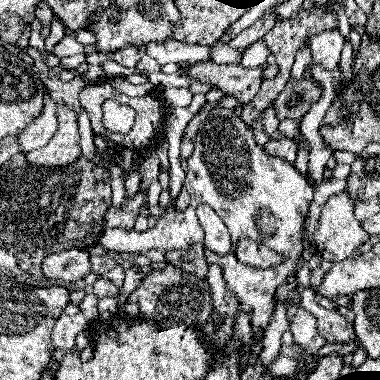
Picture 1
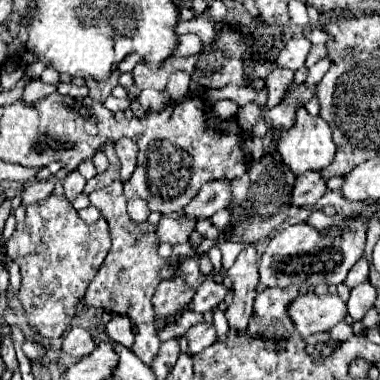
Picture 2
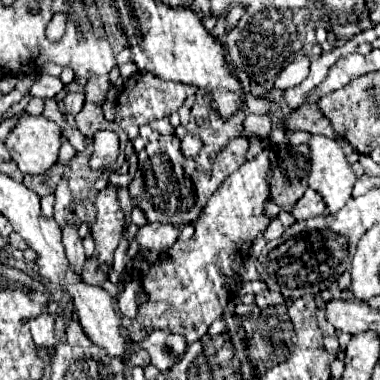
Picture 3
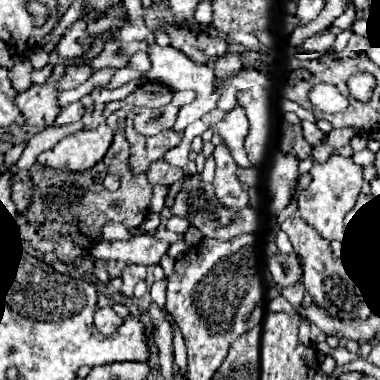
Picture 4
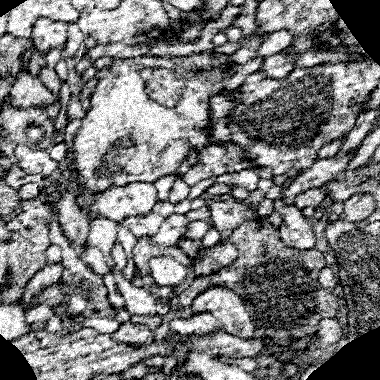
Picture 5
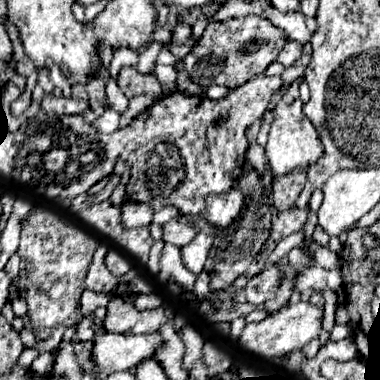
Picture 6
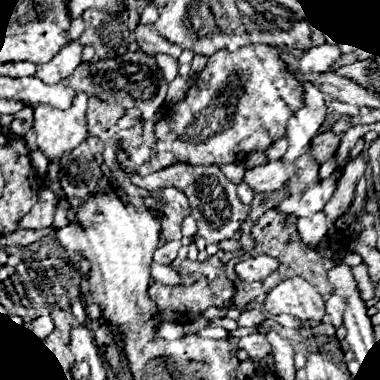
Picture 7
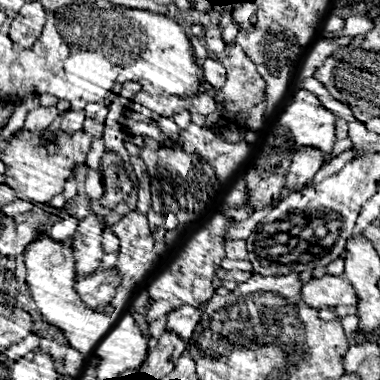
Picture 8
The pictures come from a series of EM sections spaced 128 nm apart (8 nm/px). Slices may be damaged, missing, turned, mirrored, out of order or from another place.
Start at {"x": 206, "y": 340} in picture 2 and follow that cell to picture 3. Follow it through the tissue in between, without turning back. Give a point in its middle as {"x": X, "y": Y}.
{"x": 165, "y": 348}

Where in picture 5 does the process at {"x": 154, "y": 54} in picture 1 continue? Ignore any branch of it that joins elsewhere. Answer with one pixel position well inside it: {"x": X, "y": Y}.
{"x": 39, "y": 282}

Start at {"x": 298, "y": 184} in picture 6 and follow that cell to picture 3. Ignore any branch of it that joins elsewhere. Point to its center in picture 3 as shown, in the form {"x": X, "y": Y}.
{"x": 311, "y": 205}

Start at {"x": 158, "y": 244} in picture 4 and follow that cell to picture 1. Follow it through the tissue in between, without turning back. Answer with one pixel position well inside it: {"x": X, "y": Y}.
{"x": 69, "y": 267}

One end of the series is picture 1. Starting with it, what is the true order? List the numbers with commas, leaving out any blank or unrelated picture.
1, 5, 4, 7, 3, 8, 2, 6

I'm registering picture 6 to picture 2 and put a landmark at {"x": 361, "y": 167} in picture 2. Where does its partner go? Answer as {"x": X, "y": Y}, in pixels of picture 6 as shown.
{"x": 352, "y": 175}

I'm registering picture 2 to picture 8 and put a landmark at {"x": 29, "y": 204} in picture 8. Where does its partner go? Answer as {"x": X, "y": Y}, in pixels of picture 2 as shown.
{"x": 21, "y": 173}

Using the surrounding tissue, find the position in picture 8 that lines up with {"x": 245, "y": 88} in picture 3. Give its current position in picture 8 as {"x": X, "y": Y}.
{"x": 263, "y": 85}

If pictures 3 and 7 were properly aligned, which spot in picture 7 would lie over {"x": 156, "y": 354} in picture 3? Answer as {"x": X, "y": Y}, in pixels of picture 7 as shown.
{"x": 307, "y": 65}

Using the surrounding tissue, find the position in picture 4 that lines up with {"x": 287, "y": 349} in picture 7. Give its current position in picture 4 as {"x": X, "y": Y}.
{"x": 22, "y": 99}

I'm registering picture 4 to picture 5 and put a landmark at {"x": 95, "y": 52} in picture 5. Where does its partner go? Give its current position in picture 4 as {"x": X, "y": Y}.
{"x": 328, "y": 163}

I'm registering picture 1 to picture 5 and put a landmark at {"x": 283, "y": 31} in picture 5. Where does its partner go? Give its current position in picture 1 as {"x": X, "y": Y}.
{"x": 285, "y": 332}

